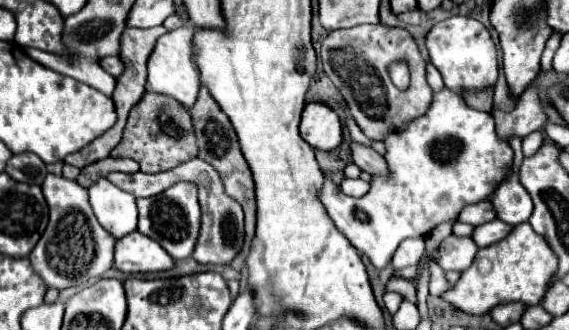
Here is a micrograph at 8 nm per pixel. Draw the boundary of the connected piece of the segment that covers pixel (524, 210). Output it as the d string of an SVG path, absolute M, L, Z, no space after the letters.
M513 136L509 140L509 144L514 151L511 176L503 184L499 184L499 188L493 192L491 204L493 204L495 216L499 220L515 226L515 224L529 220L529 216L531 216L531 196L519 182L519 166L521 166L524 158L522 139Z

